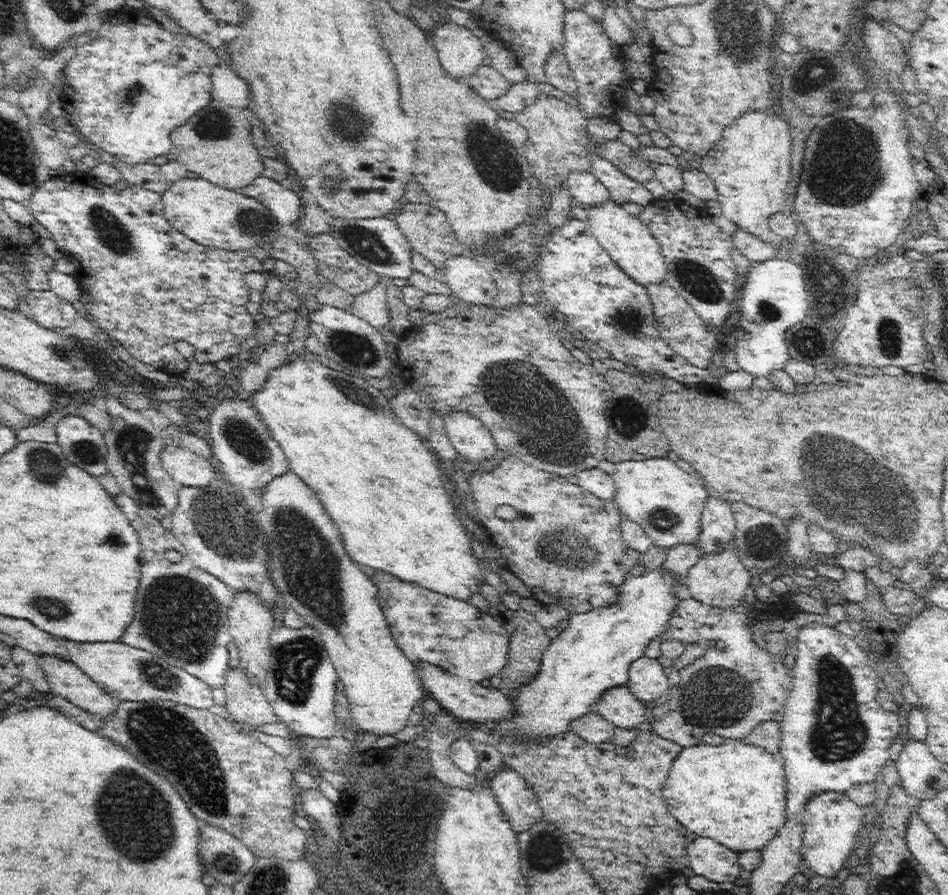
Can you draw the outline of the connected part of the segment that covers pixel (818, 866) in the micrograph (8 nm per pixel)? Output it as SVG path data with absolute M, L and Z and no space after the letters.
M825 792L812 799L807 804L803 840L800 846L801 860L805 862L804 870L824 878L841 878L847 873L847 858L853 850L856 834L863 824L864 811L844 793Z

